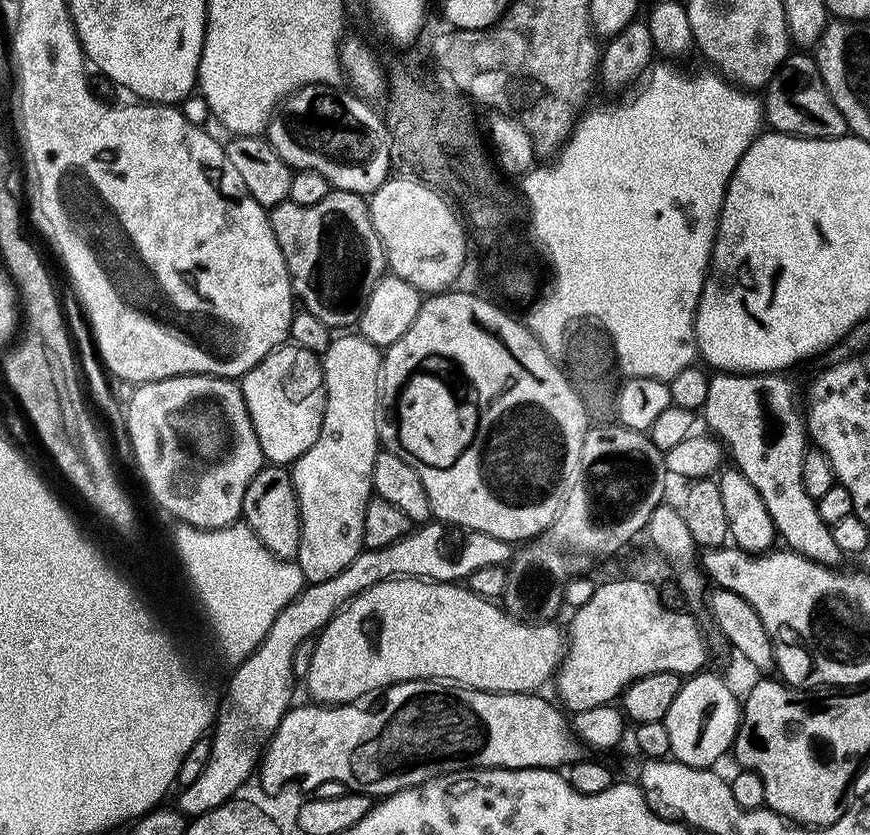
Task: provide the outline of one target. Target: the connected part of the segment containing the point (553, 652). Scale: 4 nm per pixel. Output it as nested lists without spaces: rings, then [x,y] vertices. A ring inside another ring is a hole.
[[[393,578],[390,580],[383,580],[382,582],[378,582],[374,586],[370,586],[365,590],[365,592],[358,593],[349,604],[345,604],[343,608],[337,612],[336,616],[326,625],[325,628],[321,628],[318,635],[315,637],[316,641],[316,649],[314,650],[314,658],[310,662],[310,674],[306,678],[306,684],[308,684],[308,692],[313,701],[318,704],[323,704],[325,706],[335,706],[337,704],[351,704],[353,702],[360,702],[360,699],[363,696],[368,696],[371,692],[379,693],[381,690],[390,687],[391,684],[401,684],[402,682],[406,682],[407,680],[434,680],[437,682],[451,682],[454,684],[462,684],[465,688],[477,688],[478,690],[482,690],[483,692],[531,692],[535,693],[537,690],[540,690],[540,687],[543,686],[544,683],[551,681],[553,677],[555,677],[559,667],[564,662],[564,657],[566,655],[566,636],[563,631],[560,632],[555,628],[555,623],[552,622],[525,622],[523,619],[517,618],[515,616],[508,615],[507,612],[504,611],[503,607],[491,604],[488,600],[483,600],[482,597],[479,596],[476,592],[471,592],[470,589],[464,588],[468,586],[461,586],[459,583],[453,582],[451,584],[441,584],[439,582],[433,582],[431,580],[414,580],[411,578]]]

